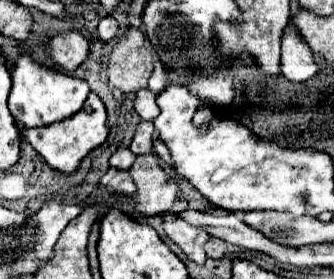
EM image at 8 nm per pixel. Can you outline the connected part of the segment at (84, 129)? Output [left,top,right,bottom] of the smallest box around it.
[25,92,109,174]

